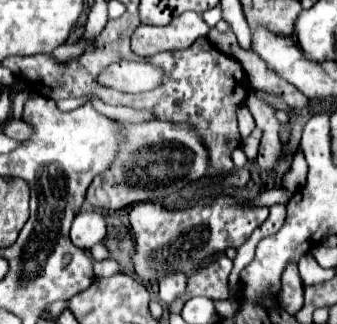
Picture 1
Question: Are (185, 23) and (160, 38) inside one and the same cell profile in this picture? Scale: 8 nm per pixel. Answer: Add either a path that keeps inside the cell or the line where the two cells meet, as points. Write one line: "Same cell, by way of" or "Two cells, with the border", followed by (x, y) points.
Same cell, by way of (164, 43)

